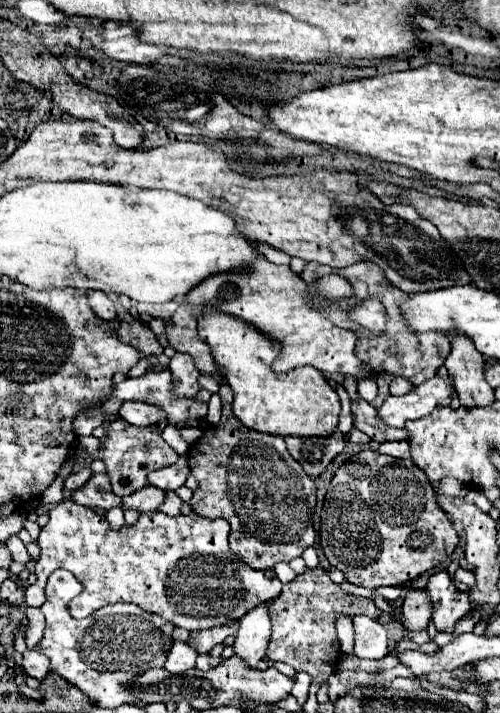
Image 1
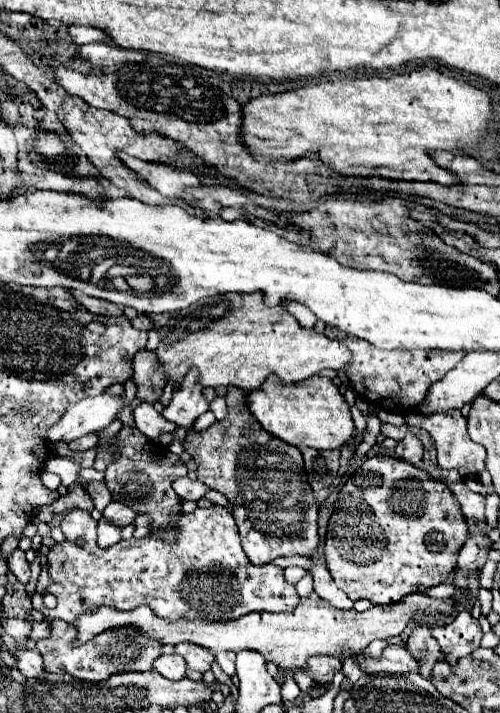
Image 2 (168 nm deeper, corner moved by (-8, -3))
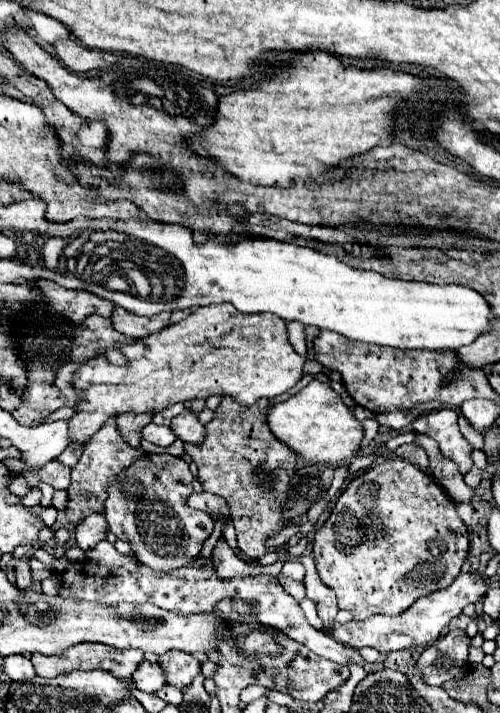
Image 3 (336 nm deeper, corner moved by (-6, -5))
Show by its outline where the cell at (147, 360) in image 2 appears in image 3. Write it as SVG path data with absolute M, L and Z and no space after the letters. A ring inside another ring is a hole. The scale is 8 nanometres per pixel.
M119 415L117 417L117 429L125 443L131 443L131 447L141 447L141 429L151 423L153 415Z

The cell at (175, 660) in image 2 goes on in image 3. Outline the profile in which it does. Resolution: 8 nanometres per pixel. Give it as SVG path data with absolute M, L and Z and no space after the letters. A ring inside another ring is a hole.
M141 661L139 667L135 669L135 673L131 675L131 681L139 691L155 693L163 687L163 669L157 663Z

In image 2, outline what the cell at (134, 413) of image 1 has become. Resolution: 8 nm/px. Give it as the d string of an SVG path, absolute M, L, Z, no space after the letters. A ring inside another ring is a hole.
M139 403L139 407L133 411L135 425L143 435L149 439L157 439L161 433L173 433L177 429L175 423L167 421L151 403Z

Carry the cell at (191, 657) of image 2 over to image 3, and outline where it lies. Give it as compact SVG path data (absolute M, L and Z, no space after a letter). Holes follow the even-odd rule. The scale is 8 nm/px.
M167 651L157 659L159 667L165 671L165 683L173 687L187 687L201 673L199 661L193 655L183 655L183 651Z

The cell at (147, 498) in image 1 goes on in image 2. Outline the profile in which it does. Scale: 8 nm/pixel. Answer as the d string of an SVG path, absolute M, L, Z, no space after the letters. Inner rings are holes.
M111 501L105 507L103 517L109 519L109 521L113 521L113 523L117 523L117 525L121 525L121 527L125 527L125 525L131 525L137 519L137 513L131 511L131 507L123 505L121 501Z

